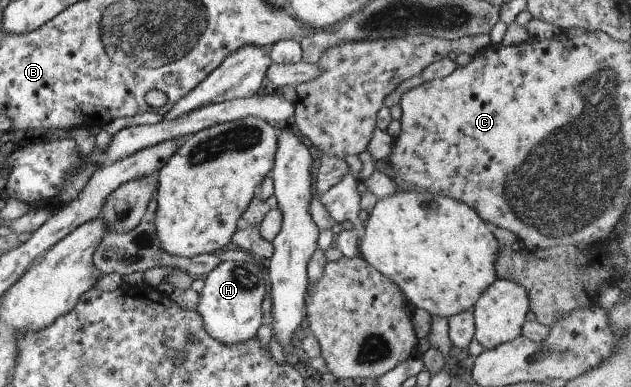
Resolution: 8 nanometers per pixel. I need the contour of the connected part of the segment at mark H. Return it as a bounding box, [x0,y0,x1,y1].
[195,261,265,345]

